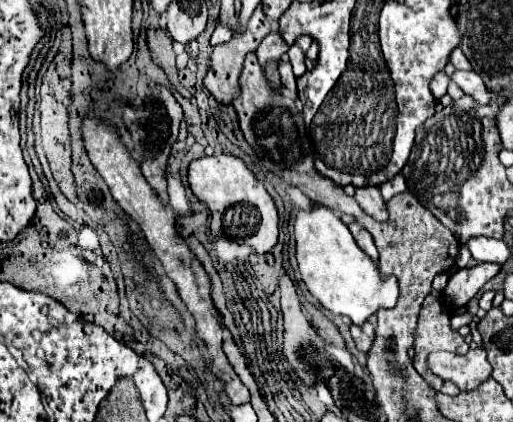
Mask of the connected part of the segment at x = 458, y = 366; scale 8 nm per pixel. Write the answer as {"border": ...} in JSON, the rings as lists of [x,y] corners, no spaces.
{"border":[[[485,348],[469,350],[463,356],[453,352],[431,352],[427,356],[427,366],[435,376],[451,380],[461,392],[479,388],[491,376]]]}

